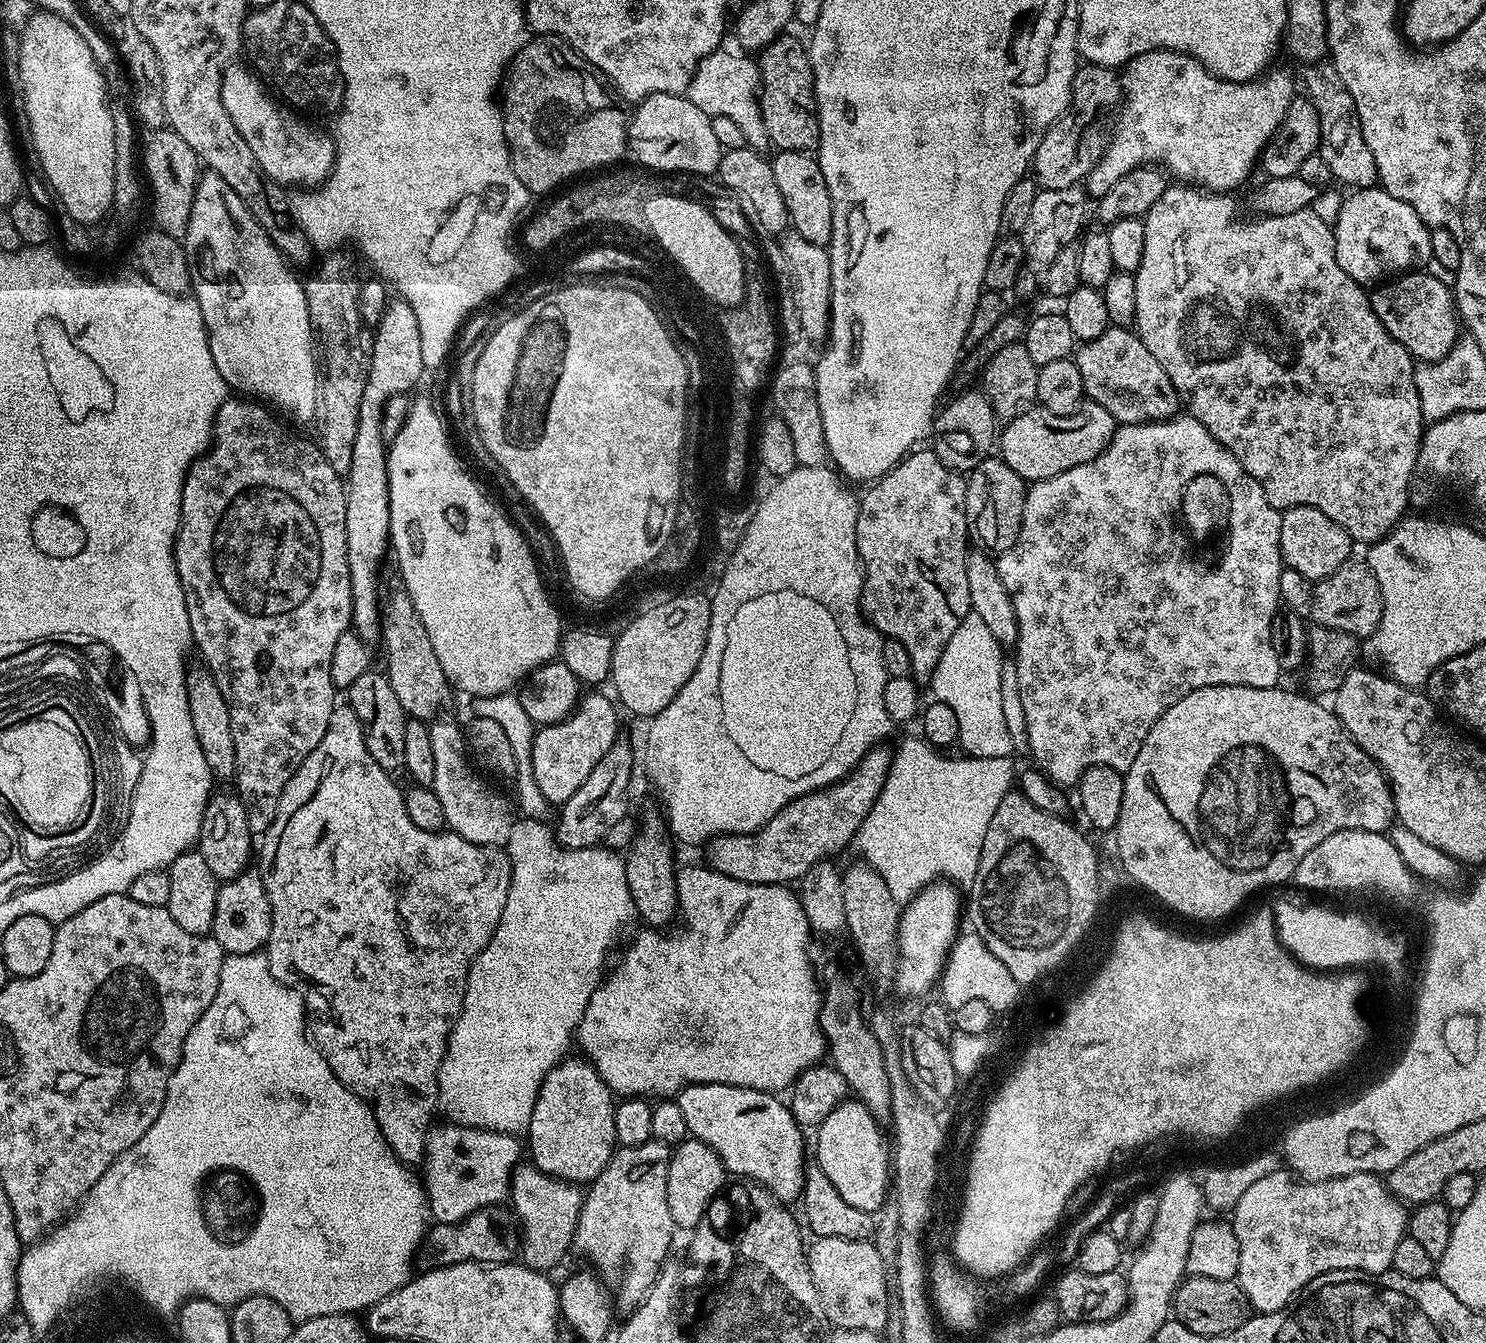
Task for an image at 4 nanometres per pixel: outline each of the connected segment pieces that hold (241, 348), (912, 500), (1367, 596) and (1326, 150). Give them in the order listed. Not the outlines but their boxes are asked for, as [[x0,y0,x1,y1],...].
[[182,171,320,424],[856,447,972,682],[1311,559,1382,638],[1304,62,1377,189]]

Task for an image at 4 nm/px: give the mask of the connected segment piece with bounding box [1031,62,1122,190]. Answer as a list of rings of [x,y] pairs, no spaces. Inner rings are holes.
[[[1081,63],[1076,70],[1076,77],[1072,83],[1071,110],[1059,116],[1046,130],[1042,142],[1032,159],[1031,171],[1034,180],[1041,189],[1066,190],[1075,188],[1087,177],[1092,170],[1094,155],[1088,148],[1084,148],[1084,135],[1088,127],[1096,120],[1100,107],[1108,108],[1119,105],[1122,100],[1122,80],[1111,68],[1103,68],[1097,64]]]

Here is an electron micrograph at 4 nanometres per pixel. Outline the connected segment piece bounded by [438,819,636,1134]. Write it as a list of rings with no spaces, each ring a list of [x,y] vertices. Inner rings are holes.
[[[517,819],[512,825],[512,833],[508,839],[506,845],[506,851],[508,853],[508,861],[512,864],[512,873],[510,874],[510,890],[506,894],[506,906],[502,906],[502,918],[498,922],[498,926],[494,930],[494,934],[490,938],[490,942],[486,942],[486,946],[483,950],[476,955],[476,959],[472,961],[472,964],[468,968],[468,985],[464,987],[464,1001],[462,1002],[462,1010],[458,1014],[456,1019],[456,1025],[453,1026],[451,1034],[448,1036],[448,1048],[444,1052],[444,1057],[440,1063],[440,1069],[438,1070],[438,1094],[440,1099],[438,1101],[438,1108],[441,1113],[445,1112],[448,1115],[447,1119],[455,1125],[462,1127],[474,1127],[481,1128],[484,1131],[496,1131],[505,1132],[511,1134],[520,1134],[525,1131],[530,1122],[530,1114],[534,1114],[534,1102],[538,1098],[538,1090],[542,1086],[542,1082],[546,1078],[546,1074],[550,1074],[550,1070],[558,1061],[565,1055],[564,1052],[568,1048],[568,1043],[573,1043],[574,1033],[577,1028],[580,1027],[580,1019],[582,1014],[586,1010],[586,1006],[590,1002],[590,998],[594,994],[594,990],[599,986],[601,980],[605,979],[606,967],[604,963],[608,960],[608,951],[612,948],[612,943],[616,940],[616,932],[620,932],[624,928],[624,924],[628,924],[631,920],[634,920],[636,916],[636,907],[634,902],[630,898],[630,890],[626,886],[626,870],[624,869],[623,859],[618,855],[615,856],[612,852],[607,852],[604,846],[597,846],[595,848],[561,848],[556,842],[556,838],[551,827],[548,828],[544,824],[539,824],[536,820],[520,820]]]

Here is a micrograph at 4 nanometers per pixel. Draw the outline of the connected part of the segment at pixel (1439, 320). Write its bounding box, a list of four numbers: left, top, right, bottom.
[1370,270,1462,361]

